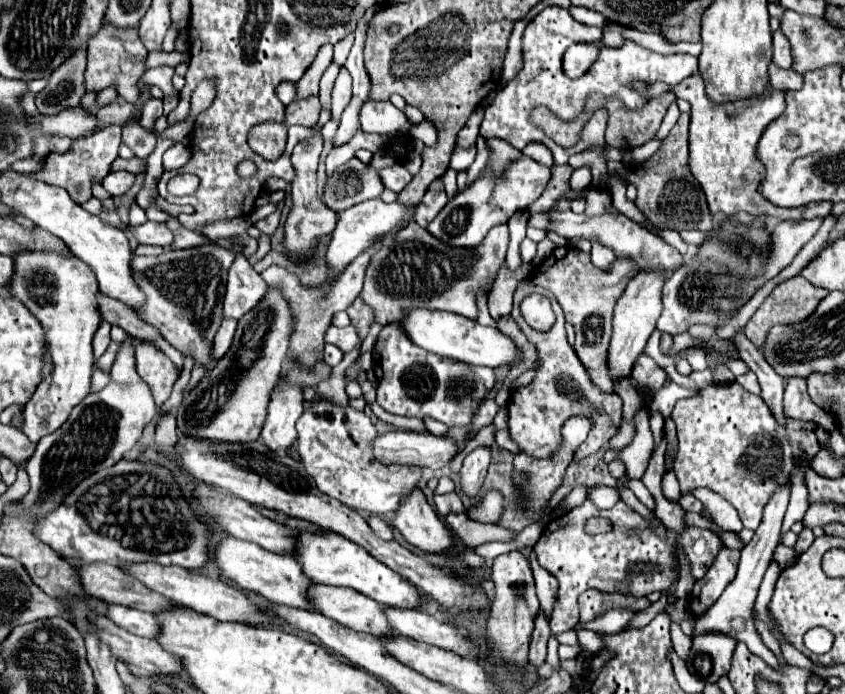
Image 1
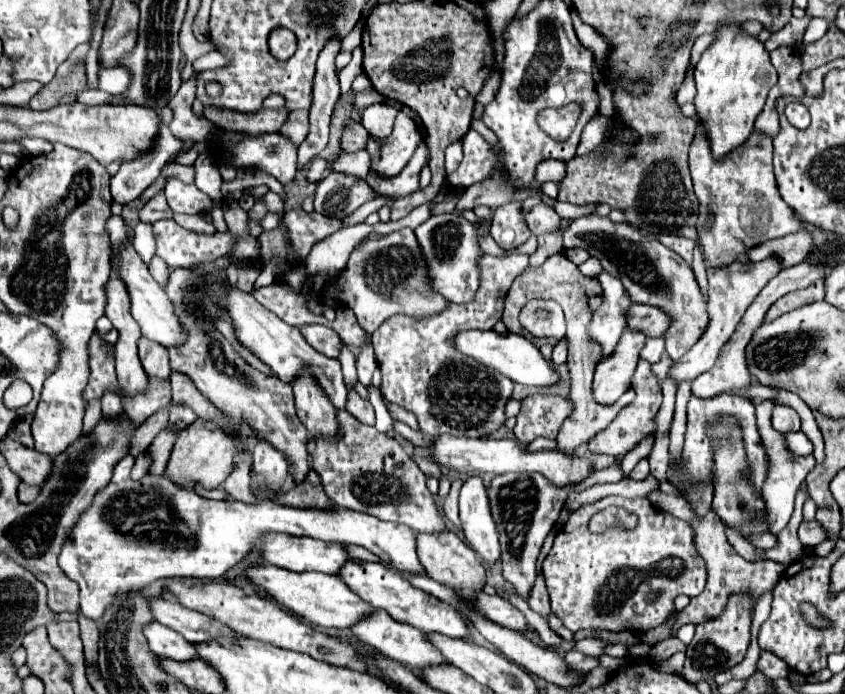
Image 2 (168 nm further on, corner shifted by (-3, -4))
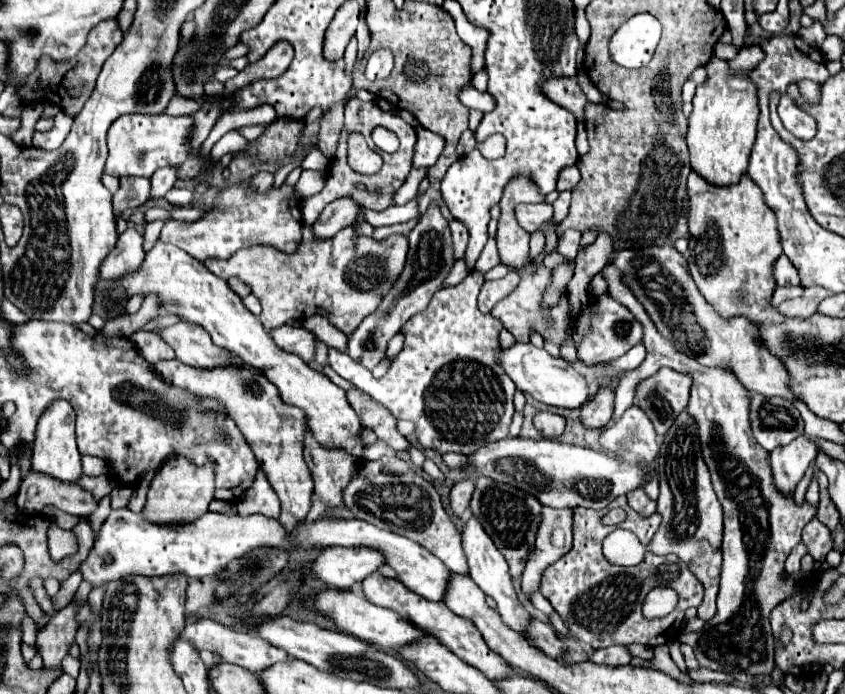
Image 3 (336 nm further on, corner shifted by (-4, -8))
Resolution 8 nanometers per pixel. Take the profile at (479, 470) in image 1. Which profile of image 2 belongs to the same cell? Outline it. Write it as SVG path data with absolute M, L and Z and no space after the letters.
M470 476L460 488L460 520L472 550L478 552L484 562L494 564L500 556L500 542L490 512L486 484L480 476Z

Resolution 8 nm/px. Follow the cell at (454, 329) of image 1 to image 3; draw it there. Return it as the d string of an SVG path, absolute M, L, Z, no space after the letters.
M515 344L509 350L499 352L499 360L507 372L507 376L517 384L519 390L531 394L535 400L555 406L555 408L581 408L589 402L589 390L585 378L563 358L555 358L547 354L543 348L535 348L533 344Z

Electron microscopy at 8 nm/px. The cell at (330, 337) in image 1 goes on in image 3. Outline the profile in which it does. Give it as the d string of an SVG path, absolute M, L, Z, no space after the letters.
M285 324L285 326L279 326L279 328L271 330L269 334L281 350L287 350L289 354L299 354L299 358L303 358L305 362L313 360L317 338L309 330L293 328L293 326Z

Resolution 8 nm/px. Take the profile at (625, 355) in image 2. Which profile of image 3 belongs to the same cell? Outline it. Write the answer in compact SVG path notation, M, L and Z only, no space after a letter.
M599 388L595 398L581 408L581 424L585 430L601 430L613 414L613 390Z

